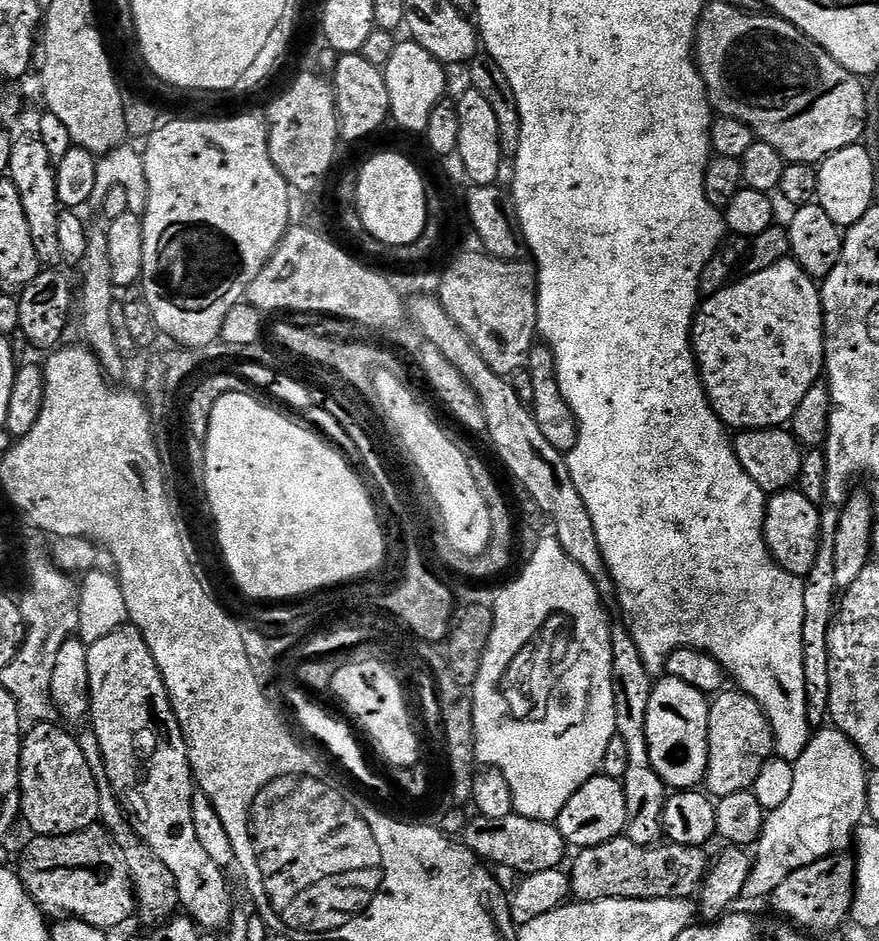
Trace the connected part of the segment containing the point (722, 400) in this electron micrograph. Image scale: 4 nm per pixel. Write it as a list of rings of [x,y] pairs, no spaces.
[[[791,258],[742,276],[718,294],[707,297],[697,311],[692,322],[696,371],[704,383],[708,404],[729,429],[779,428],[791,421],[798,402],[810,394],[810,386],[821,379],[824,370],[824,311],[820,289],[817,281],[809,278],[806,270]]]

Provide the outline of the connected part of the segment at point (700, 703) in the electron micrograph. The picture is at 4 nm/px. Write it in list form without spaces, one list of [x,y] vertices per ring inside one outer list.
[[[665,675],[652,685],[650,706],[646,710],[646,738],[652,769],[672,790],[696,790],[704,784],[708,769],[709,697],[687,682]]]

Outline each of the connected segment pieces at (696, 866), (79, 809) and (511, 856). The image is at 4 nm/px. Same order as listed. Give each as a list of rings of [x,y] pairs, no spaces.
[[[627,835],[615,836],[610,842],[593,848],[581,848],[575,853],[576,861],[570,867],[571,891],[577,901],[605,900],[686,900],[701,891],[704,877],[710,865],[710,856],[704,848],[682,846],[671,842],[661,842],[655,846],[645,846],[628,840]]]
[[[55,723],[29,727],[20,745],[20,816],[36,836],[65,836],[83,828],[91,828],[99,821],[98,786],[95,785],[85,755],[79,749],[75,735],[56,728]]]
[[[515,812],[501,818],[475,815],[462,833],[463,843],[477,857],[491,865],[508,866],[517,875],[527,876],[548,869],[560,868],[568,845],[555,823],[547,820],[528,819]]]

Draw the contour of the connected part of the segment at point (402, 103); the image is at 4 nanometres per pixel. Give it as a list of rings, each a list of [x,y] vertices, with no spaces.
[[[413,42],[397,43],[394,55],[384,67],[386,90],[390,90],[390,120],[394,125],[405,128],[408,132],[422,134],[426,130],[426,122],[430,122],[430,114],[434,114],[434,106],[445,99],[448,88],[448,76],[445,65],[429,50]]]

